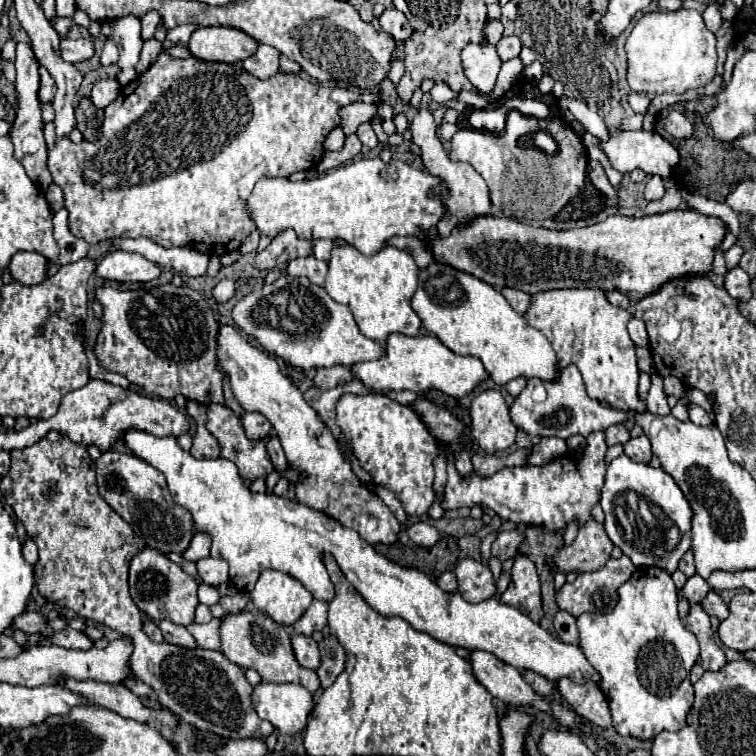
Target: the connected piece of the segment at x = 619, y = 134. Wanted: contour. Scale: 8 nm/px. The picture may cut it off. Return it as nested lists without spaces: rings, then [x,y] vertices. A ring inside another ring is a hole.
[[[616,130],[616,132],[612,132],[608,136],[608,140],[600,140],[598,148],[608,156],[612,168],[616,168],[622,174],[640,168],[646,174],[658,174],[658,176],[662,176],[666,180],[672,174],[672,168],[678,164],[678,150],[656,132]]]

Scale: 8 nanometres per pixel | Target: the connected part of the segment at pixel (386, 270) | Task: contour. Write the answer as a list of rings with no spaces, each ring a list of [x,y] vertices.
[[[334,246],[328,262],[330,270],[326,276],[326,292],[336,300],[350,306],[360,332],[376,342],[384,342],[388,334],[400,332],[406,336],[418,336],[420,318],[412,310],[410,300],[418,288],[418,266],[412,256],[394,248],[384,246],[374,256],[364,256],[352,246]]]

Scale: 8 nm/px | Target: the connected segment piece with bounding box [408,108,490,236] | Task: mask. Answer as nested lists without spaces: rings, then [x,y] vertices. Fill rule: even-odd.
[[[424,108],[418,110],[418,114],[410,122],[408,130],[412,132],[412,142],[422,152],[422,164],[424,164],[424,168],[432,176],[440,178],[440,182],[432,190],[440,198],[440,202],[444,204],[444,208],[446,208],[444,216],[436,224],[438,234],[440,236],[448,236],[452,232],[452,228],[456,228],[458,224],[468,222],[470,218],[476,218],[476,216],[490,214],[490,196],[488,196],[488,186],[486,186],[484,178],[470,164],[466,162],[465,164],[458,164],[458,162],[452,162],[448,158],[448,152],[444,150],[442,142],[436,136],[436,122],[434,122],[432,112],[430,110],[424,110]],[[461,166],[465,166],[465,170],[462,170]]]

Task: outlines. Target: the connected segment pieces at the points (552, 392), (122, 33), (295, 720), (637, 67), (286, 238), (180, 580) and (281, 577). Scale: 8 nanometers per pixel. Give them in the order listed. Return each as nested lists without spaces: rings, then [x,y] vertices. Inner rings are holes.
[[[568,364],[566,368],[562,368],[558,380],[542,382],[546,388],[546,394],[548,394],[544,402],[532,400],[532,390],[536,384],[538,384],[538,380],[530,380],[528,386],[522,390],[522,394],[516,398],[516,402],[510,408],[512,422],[530,436],[558,436],[558,438],[570,438],[572,434],[588,436],[590,432],[606,430],[612,424],[620,424],[620,422],[628,420],[628,412],[602,406],[598,400],[592,400],[586,394],[582,374],[578,372],[578,368],[574,364]]]
[[[124,16],[114,22],[110,22],[114,30],[114,42],[120,50],[118,58],[118,82],[120,86],[130,84],[138,74],[136,74],[136,64],[140,60],[142,52],[142,38],[140,38],[140,20],[136,16]]]
[[[266,684],[252,692],[254,710],[282,734],[302,732],[314,712],[314,696],[300,684]]]
[[[680,8],[676,12],[644,14],[636,22],[630,38],[626,40],[626,54],[628,54],[628,84],[634,92],[684,94],[686,90],[696,90],[706,86],[716,76],[716,38],[706,28],[702,14],[696,10]]]
[[[294,230],[282,232],[282,236],[276,236],[266,250],[258,252],[254,258],[254,268],[258,270],[272,270],[282,268],[290,260],[298,256],[312,254],[312,242],[310,240],[298,240]]]
[[[144,548],[130,562],[130,596],[134,604],[152,620],[170,618],[174,624],[182,626],[194,622],[194,610],[198,606],[196,588],[198,582],[192,576],[188,576],[178,564],[174,564],[154,548]]]
[[[268,568],[268,570],[264,570],[264,572],[260,574],[260,578],[258,578],[258,582],[256,582],[250,598],[252,598],[252,602],[256,604],[258,610],[266,612],[274,622],[286,624],[286,626],[294,624],[294,622],[306,612],[306,608],[308,608],[308,606],[312,604],[312,600],[314,600],[312,594],[304,588],[302,582],[298,582],[296,578],[292,578],[292,576],[286,574],[286,572],[272,570],[272,568]]]

